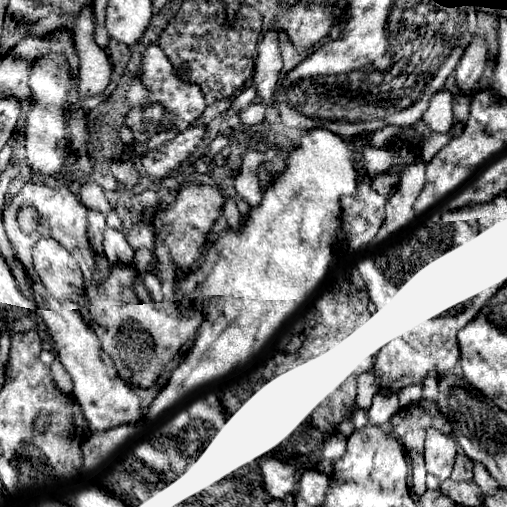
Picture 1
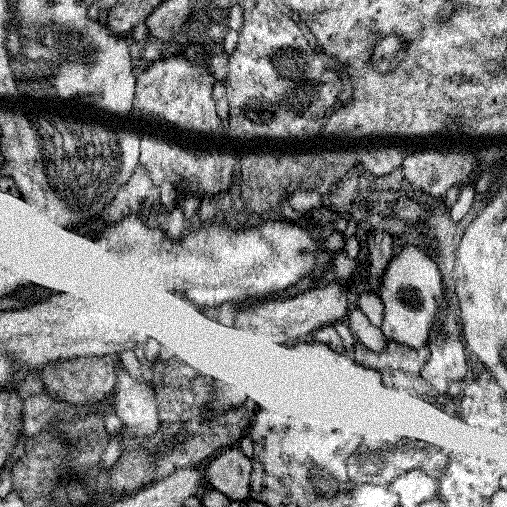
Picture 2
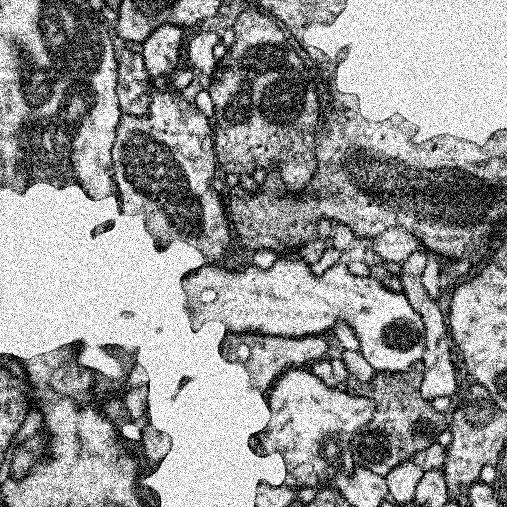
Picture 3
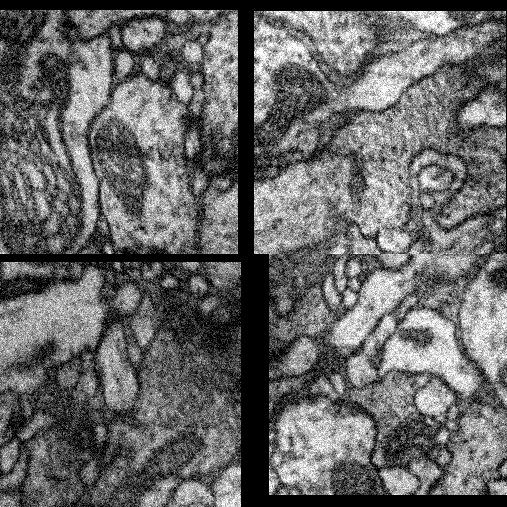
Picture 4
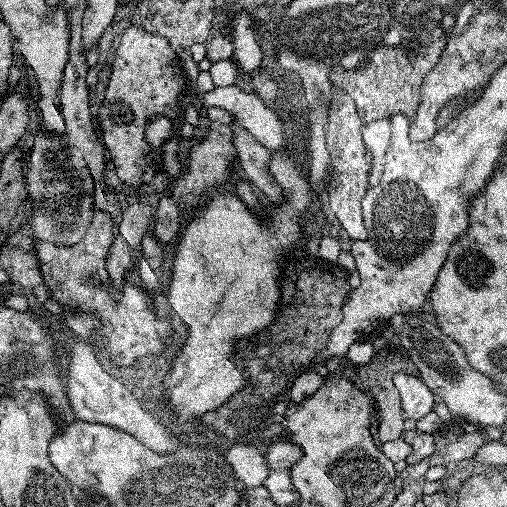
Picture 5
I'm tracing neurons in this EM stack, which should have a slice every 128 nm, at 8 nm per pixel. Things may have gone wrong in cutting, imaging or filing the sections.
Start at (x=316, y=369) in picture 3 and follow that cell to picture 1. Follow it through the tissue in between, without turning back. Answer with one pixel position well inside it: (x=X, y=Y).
(x=336, y=448)

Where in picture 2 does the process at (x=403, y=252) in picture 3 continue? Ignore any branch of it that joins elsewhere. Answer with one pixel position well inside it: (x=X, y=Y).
(x=438, y=172)

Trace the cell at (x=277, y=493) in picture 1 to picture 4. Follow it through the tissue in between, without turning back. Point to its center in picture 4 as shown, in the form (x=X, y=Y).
(x=191, y=491)

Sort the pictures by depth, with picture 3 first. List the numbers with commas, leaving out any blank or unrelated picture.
3, 2, 4, 5, 1

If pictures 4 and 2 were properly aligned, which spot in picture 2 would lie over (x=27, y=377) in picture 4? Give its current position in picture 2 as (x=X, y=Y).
(x=25, y=381)

